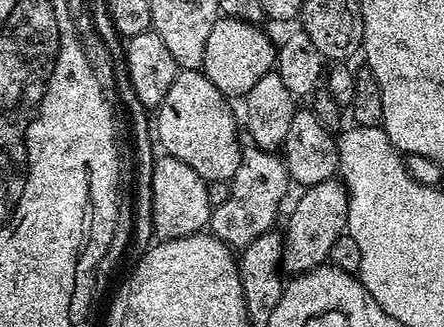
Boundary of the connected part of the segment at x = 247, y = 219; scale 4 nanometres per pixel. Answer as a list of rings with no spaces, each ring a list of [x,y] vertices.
[[[248,144],[243,149],[241,163],[231,177],[227,198],[216,204],[211,211],[210,232],[220,237],[232,250],[241,251],[259,235],[265,235],[276,228],[275,220],[279,217],[279,204],[287,197],[287,188],[293,182],[287,174],[287,164],[278,152],[259,149]]]

